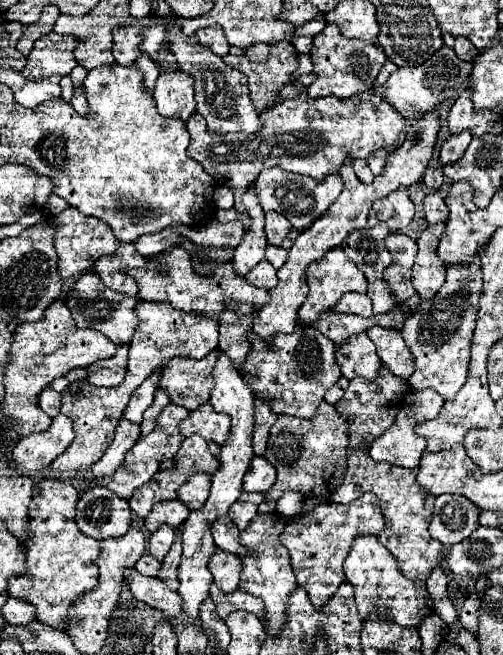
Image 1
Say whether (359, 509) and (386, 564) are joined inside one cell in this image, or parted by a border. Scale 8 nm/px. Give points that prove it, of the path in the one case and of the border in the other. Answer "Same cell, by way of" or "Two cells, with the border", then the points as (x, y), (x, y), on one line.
Two cells, with the border (346, 580), (343, 565), (356, 534), (377, 536)

